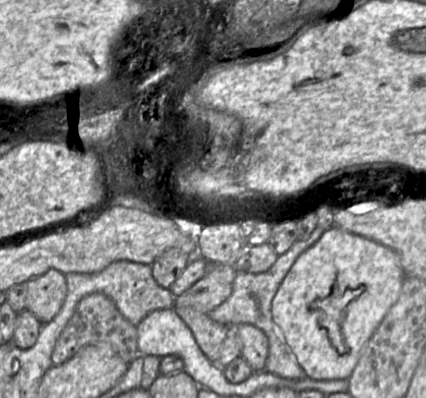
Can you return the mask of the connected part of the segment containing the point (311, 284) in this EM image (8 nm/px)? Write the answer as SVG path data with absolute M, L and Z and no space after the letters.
M335 226L300 254L279 286L271 311L306 377L349 379L364 346L397 301L405 277L392 250Z

